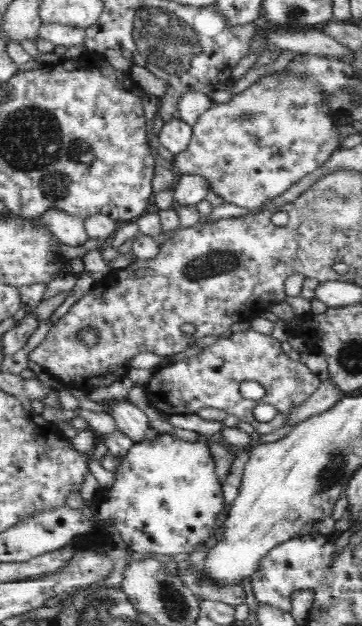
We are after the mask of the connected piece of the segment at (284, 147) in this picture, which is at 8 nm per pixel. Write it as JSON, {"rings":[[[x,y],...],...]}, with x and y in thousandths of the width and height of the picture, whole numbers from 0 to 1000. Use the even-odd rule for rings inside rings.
{"rings":[[[760,115],[746,121],[721,125],[721,128],[688,137],[688,141],[677,142],[671,147],[644,153],[630,163],[594,163],[577,176],[569,176],[530,201],[530,219],[519,235],[506,243],[492,243],[481,249],[467,249],[472,262],[470,272],[486,283],[511,280],[550,280],[566,283],[577,292],[583,307],[610,313],[619,323],[652,326],[671,332],[702,334],[718,331],[746,316],[782,310],[804,296],[812,296],[856,275],[892,265],[917,244],[925,243],[934,209],[931,203],[917,200],[914,187],[920,182],[925,181],[909,177],[906,169],[903,173],[895,173],[895,166],[884,163],[884,150],[873,142],[873,134],[867,131],[854,129],[854,126],[837,126],[837,123],[790,123],[787,126],[771,126],[771,115]]]}

